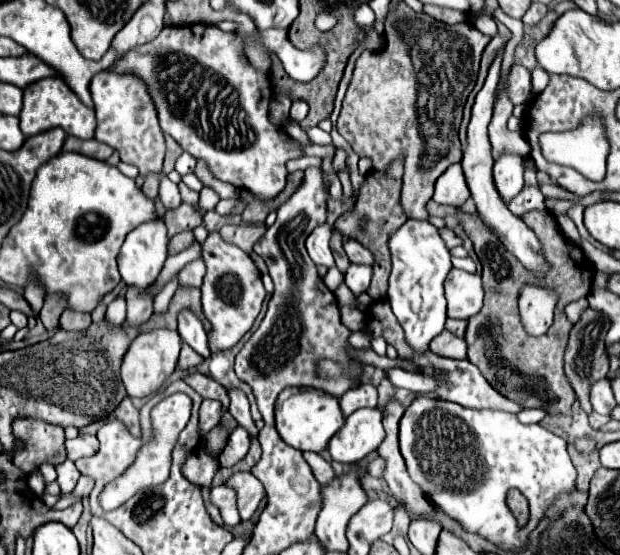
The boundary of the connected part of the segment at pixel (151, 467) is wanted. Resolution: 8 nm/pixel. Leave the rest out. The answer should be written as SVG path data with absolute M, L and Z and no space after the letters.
M183 392L171 394L167 398L163 398L153 410L151 410L151 420L153 420L153 430L155 430L155 438L145 444L135 460L135 464L131 468L127 468L127 472L117 478L115 482L105 486L105 494L101 494L101 502L103 508L117 508L121 504L125 504L131 496L135 496L137 492L145 490L145 488L153 488L163 484L169 478L169 466L171 466L171 450L175 446L175 440L179 436L179 432L185 428L185 424L189 422L189 414L191 414L191 398Z

